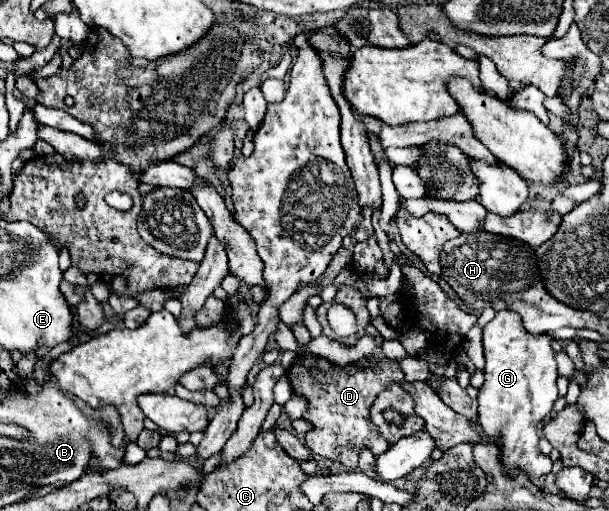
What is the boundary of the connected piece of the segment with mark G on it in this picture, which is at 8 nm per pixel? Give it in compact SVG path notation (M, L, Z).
M512 310L496 312L496 316L484 326L484 358L486 358L484 376L486 380L478 394L478 422L482 424L486 434L500 438L502 460L504 460L504 466L512 474L518 474L518 470L524 470L528 476L542 476L552 470L552 460L542 458L538 452L538 434L536 434L536 424L552 412L552 404L558 398L556 352L552 350L552 342L554 338L550 334L538 334L538 336L528 334L522 326L520 314Z

